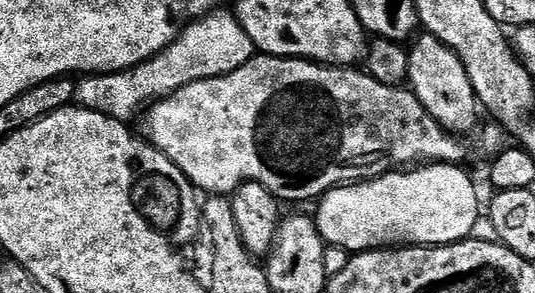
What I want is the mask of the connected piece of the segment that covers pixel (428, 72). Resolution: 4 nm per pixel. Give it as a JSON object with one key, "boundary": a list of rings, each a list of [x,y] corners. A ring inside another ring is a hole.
{"boundary":[[[429,34],[419,35],[409,45],[408,51],[410,54],[408,84],[429,116],[451,134],[470,132],[474,127],[477,129],[478,112],[480,113],[478,97],[472,90],[468,70],[464,70],[456,53],[448,46],[444,46],[444,42]]]}

